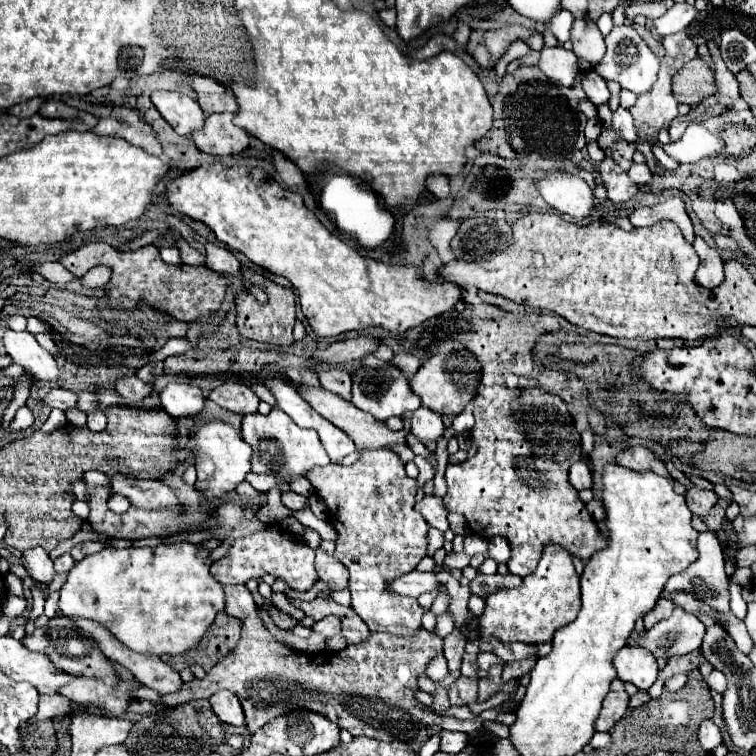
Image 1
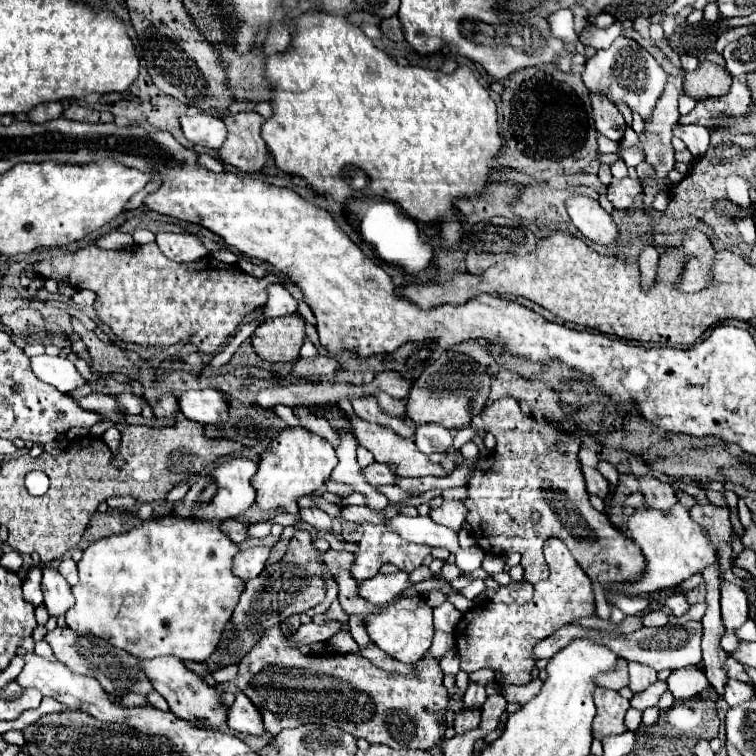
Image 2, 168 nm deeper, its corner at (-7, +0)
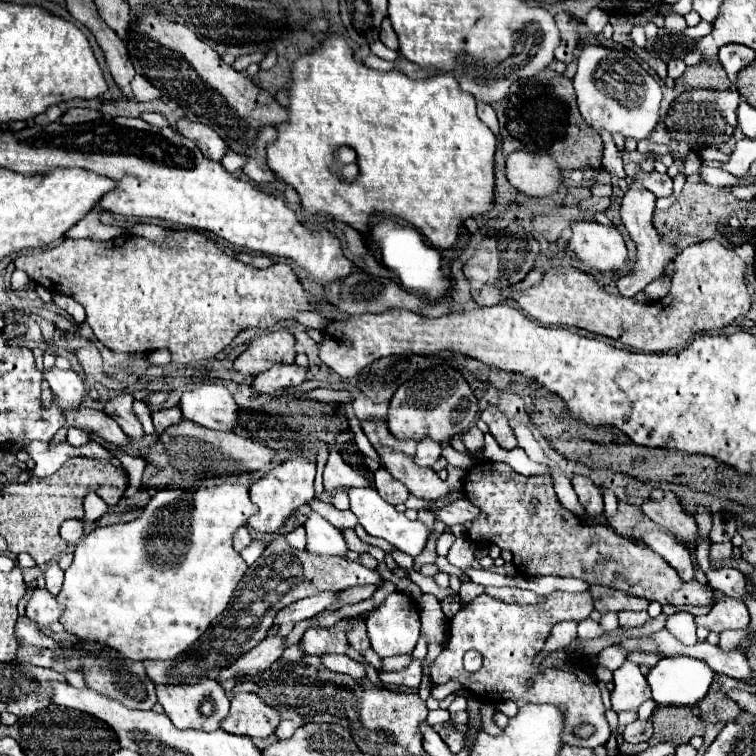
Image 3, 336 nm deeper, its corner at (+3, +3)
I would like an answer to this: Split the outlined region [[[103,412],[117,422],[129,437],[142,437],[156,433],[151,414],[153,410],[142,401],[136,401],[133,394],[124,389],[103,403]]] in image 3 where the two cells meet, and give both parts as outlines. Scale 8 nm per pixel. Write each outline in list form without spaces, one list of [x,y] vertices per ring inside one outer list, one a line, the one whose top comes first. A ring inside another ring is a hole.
[[[124,389],[103,403],[103,412],[105,412],[110,418],[117,422],[118,426],[122,428],[129,437],[142,437],[144,430],[142,430],[141,422],[139,422],[135,412],[133,412],[132,405],[134,403],[133,394],[129,393],[127,389]]]
[[[134,400],[132,409],[133,412],[135,412],[137,418],[139,419],[138,421],[141,422],[141,425],[143,426],[142,430],[144,430],[144,433],[148,435],[154,435],[156,433],[156,428],[154,428],[154,423],[152,421],[152,408],[144,404],[144,402],[142,401]]]

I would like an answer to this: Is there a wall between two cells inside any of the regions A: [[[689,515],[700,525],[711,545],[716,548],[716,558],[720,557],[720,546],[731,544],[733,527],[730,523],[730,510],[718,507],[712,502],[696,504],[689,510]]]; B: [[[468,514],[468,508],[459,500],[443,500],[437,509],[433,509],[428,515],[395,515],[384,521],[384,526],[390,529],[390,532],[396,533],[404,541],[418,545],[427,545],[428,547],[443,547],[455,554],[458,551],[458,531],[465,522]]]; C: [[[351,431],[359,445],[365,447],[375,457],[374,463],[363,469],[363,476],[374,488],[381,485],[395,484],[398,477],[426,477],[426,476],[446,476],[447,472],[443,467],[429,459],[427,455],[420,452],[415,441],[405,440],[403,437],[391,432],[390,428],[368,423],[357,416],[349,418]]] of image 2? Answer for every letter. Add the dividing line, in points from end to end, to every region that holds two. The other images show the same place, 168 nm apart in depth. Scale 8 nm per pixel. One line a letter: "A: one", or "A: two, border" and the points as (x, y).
A: one
B: two, border (429, 514), (436, 522), (457, 531)
C: two, border (376, 462), (387, 464), (398, 476)

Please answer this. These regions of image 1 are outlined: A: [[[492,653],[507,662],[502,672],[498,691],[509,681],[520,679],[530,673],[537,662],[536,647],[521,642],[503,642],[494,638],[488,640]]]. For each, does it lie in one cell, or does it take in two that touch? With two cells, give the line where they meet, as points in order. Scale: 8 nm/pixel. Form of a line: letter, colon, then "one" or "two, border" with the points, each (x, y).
A: two, border (536, 657), (528, 656), (507, 662)

